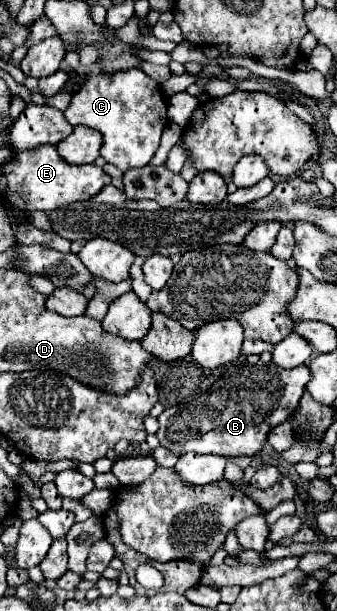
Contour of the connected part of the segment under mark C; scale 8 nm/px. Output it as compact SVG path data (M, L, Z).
M139 68L117 74L99 72L87 76L63 114L71 126L85 124L99 130L103 136L101 156L123 172L133 166L149 164L159 148L163 128L167 126L167 102L163 90Z

